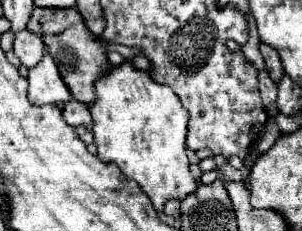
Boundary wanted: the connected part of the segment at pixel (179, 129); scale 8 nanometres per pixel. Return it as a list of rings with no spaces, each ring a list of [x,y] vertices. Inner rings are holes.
[[[130,60],[100,76],[94,84],[96,100],[90,104],[94,118],[92,134],[98,146],[98,158],[114,162],[122,174],[144,190],[154,208],[162,212],[168,198],[182,200],[196,190],[196,180],[188,170],[186,128],[188,110],[182,106],[174,90],[158,84],[150,72],[138,70]]]

